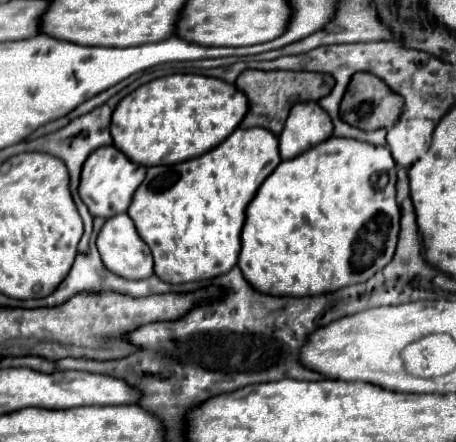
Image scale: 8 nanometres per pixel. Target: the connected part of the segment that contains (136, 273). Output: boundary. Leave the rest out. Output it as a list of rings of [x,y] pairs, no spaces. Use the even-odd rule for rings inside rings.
[[[120,213],[116,217],[110,217],[106,219],[104,227],[100,229],[98,233],[98,251],[100,251],[100,257],[106,265],[106,269],[112,269],[116,275],[124,277],[124,279],[144,279],[144,277],[150,277],[154,271],[152,271],[152,253],[148,249],[148,245],[140,239],[138,231],[134,229],[134,223],[132,219],[126,215],[126,213]]]

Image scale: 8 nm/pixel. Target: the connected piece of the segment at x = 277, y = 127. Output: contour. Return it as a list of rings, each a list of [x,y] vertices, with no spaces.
[[[244,71],[238,81],[236,87],[246,93],[250,109],[248,115],[244,117],[244,121],[240,123],[242,129],[250,129],[250,127],[264,127],[268,131],[272,131],[274,135],[280,135],[284,129],[284,121],[290,113],[290,109],[300,103],[300,101],[320,101],[322,97],[326,97],[332,87],[334,87],[334,79],[326,73],[296,73],[296,71]]]

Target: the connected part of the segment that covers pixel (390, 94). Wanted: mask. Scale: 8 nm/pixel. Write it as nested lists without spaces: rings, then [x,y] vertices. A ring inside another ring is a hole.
[[[356,73],[342,99],[340,117],[348,125],[358,127],[362,131],[376,131],[376,129],[392,127],[398,121],[402,109],[404,109],[404,99],[394,91],[390,91],[388,85],[384,85],[378,77],[374,77],[372,73]]]

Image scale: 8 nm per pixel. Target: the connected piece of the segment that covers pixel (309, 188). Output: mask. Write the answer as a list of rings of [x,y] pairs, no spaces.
[[[330,137],[306,153],[282,161],[260,185],[246,209],[238,267],[258,293],[304,297],[364,283],[384,269],[396,249],[400,209],[396,205],[396,163],[386,147]]]

